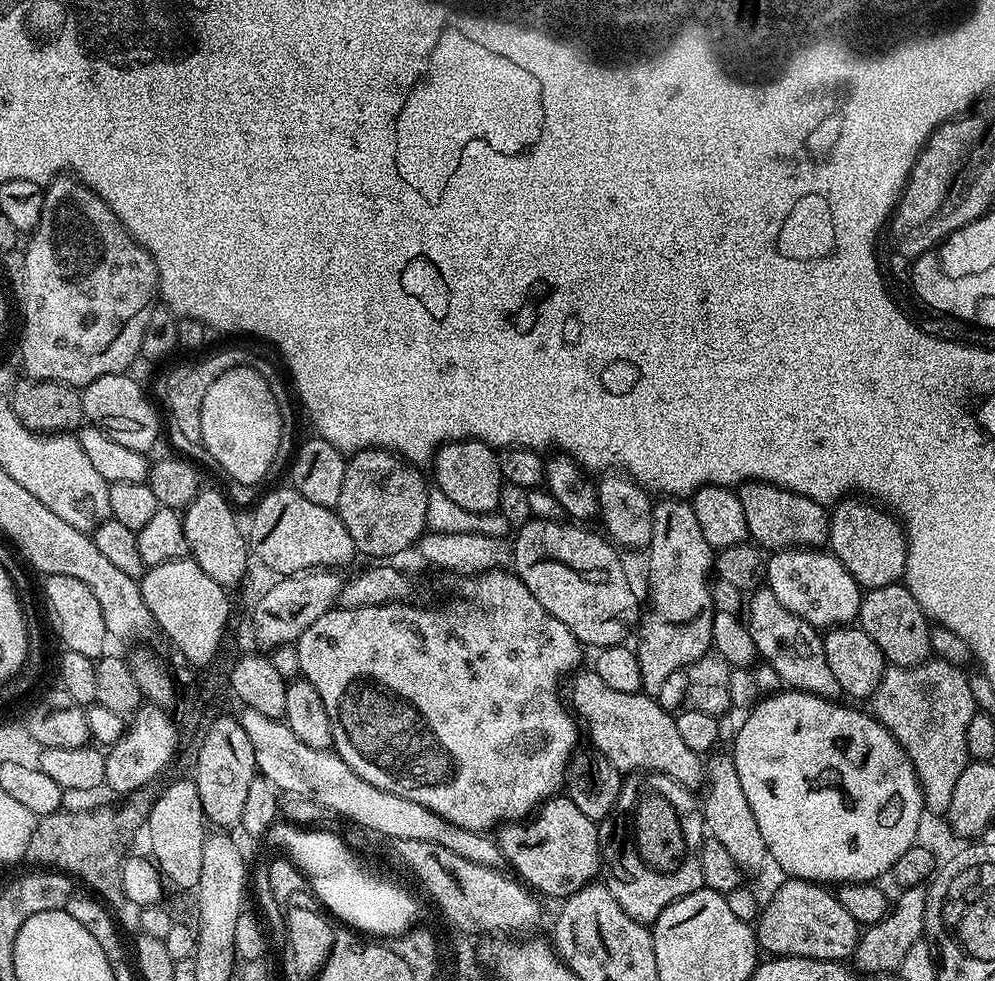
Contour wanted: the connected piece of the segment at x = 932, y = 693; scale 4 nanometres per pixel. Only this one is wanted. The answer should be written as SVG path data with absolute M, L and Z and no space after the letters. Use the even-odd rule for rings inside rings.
M929 658L918 666L898 668L885 667L878 690L870 697L871 711L882 726L891 730L892 736L910 758L924 795L924 807L929 813L947 813L954 785L958 783L962 770L970 762L966 750L966 726L978 711L967 685L968 677L963 667L956 667L950 661Z

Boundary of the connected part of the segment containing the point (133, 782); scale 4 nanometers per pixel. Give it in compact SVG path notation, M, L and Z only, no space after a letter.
M151 702L141 703L134 715L127 721L122 738L111 745L106 752L105 785L116 792L131 794L152 779L159 777L167 764L177 757L180 733L177 721L167 716L163 707Z

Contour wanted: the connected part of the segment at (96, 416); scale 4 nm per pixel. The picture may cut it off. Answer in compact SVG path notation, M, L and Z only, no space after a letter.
M115 372L84 385L80 392L85 421L93 428L101 428L114 442L126 446L126 450L151 453L156 439L162 436L162 420L155 403L148 401L144 388L132 374Z

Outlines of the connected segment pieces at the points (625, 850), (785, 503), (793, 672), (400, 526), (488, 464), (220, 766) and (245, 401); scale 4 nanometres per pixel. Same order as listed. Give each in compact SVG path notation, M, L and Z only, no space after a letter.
M634 772L625 775L620 786L616 807L613 808L611 816L599 825L599 830L602 883L608 887L610 894L614 894L614 902L618 902L618 906L622 906L622 910L626 910L626 914L630 914L630 918L634 918L638 923L651 925L658 918L658 914L662 914L662 910L666 910L666 906L670 906L686 894L697 892L699 888L705 887L704 875L702 874L702 858L700 857L706 839L706 821L702 804L693 789L682 786L674 778L670 778L661 772Z
M761 480L739 485L738 495L746 514L748 535L761 549L820 548L828 544L830 512L825 505Z
M761 586L746 600L746 623L750 638L754 638L757 657L774 666L781 685L798 692L809 692L827 700L839 701L842 693L830 665L826 663L823 635L810 622L790 614L767 586Z
M364 448L361 452L351 453L347 457L342 478L342 494L338 498L335 511L342 518L342 526L346 526L350 538L354 538L357 553L372 558L392 558L400 556L408 547L415 545L424 536L428 523L426 522L426 502L430 484L424 481L419 467L408 463L394 452L384 448Z
M455 440L444 444L432 457L431 468L436 475L435 487L446 494L451 507L473 512L476 516L484 516L487 512L495 513L499 509L499 492L505 482L498 466L498 455L489 444L484 444L481 440Z
M217 715L207 730L206 742L202 745L197 766L192 778L196 781L199 798L202 800L205 819L222 830L239 825L242 805L246 802L247 791L256 775L256 759L253 746L237 717Z
M231 368L214 378L206 398L202 398L200 411L200 429L205 453L216 459L216 464L225 473L227 479L237 480L239 484L259 485L259 480L268 476L276 455L280 452L280 435L284 432L284 420L280 417L280 404L263 376L260 368Z

